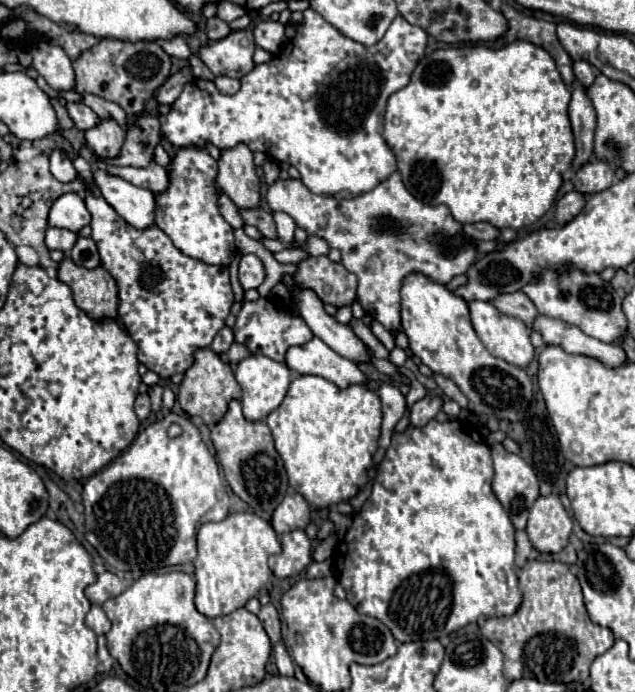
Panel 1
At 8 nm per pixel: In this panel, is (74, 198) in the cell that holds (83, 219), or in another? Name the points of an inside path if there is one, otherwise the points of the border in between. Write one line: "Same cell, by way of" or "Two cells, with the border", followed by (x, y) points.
Same cell, by way of (78, 221)

